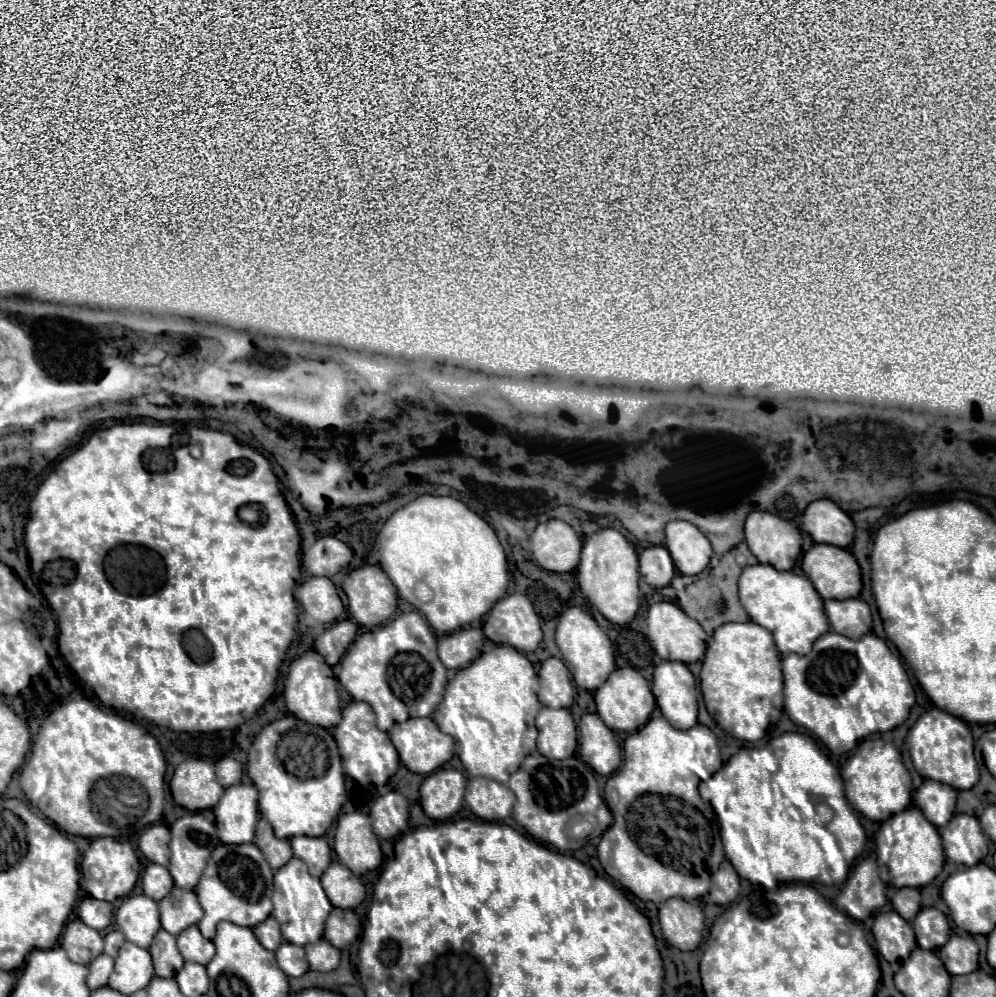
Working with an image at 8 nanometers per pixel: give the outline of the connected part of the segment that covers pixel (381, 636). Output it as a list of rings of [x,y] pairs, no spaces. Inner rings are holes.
[[[410,611],[358,635],[340,661],[338,681],[356,701],[370,703],[376,713],[376,725],[388,731],[392,723],[404,722],[409,717],[430,717],[446,685],[446,667],[436,655],[436,637],[426,619]],[[432,671],[434,679],[430,677]]]

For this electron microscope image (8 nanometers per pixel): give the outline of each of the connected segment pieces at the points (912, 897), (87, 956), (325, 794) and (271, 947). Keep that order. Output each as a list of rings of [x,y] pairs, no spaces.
[[[898,889],[892,897],[894,911],[906,921],[912,921],[920,911],[920,891],[918,889]]]
[[[74,919],[64,929],[62,947],[66,949],[68,957],[74,963],[88,965],[90,961],[94,961],[102,953],[104,941],[102,941],[102,935],[98,931],[90,929],[80,919]]]
[[[292,715],[272,721],[256,737],[248,755],[248,775],[260,791],[258,809],[262,817],[272,825],[276,837],[280,839],[290,839],[294,835],[310,835],[310,837],[324,835],[346,799],[344,773],[334,737],[330,735],[328,729],[302,723]]]
[[[268,917],[260,925],[256,925],[252,931],[254,931],[256,939],[260,941],[260,945],[264,949],[268,949],[268,951],[276,951],[278,945],[284,941],[282,935],[280,935],[280,925],[278,925],[278,921],[274,917]]]

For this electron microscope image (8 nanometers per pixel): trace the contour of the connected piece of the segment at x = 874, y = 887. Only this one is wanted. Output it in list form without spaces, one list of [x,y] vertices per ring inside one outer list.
[[[871,858],[860,859],[855,864],[846,887],[838,895],[840,911],[858,921],[866,921],[884,905],[884,883],[877,871],[878,866]]]

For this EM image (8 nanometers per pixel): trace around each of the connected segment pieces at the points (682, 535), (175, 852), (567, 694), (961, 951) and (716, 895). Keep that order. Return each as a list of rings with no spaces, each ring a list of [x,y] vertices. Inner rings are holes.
[[[670,521],[666,525],[666,549],[682,575],[698,575],[712,557],[708,537],[688,521]]]
[[[188,813],[184,817],[180,817],[174,825],[170,825],[170,833],[172,833],[172,857],[170,857],[170,865],[168,871],[176,883],[176,887],[180,889],[194,889],[200,873],[204,871],[204,865],[212,853],[212,849],[220,843],[220,839],[216,837],[216,827],[200,813]]]
[[[550,657],[540,667],[540,691],[538,699],[546,707],[568,709],[574,699],[574,687],[566,665],[558,657]]]
[[[952,935],[948,943],[938,949],[938,957],[950,975],[966,975],[978,969],[978,945],[970,937]]]
[[[724,861],[718,869],[718,873],[712,875],[712,889],[710,889],[710,901],[716,905],[728,905],[732,903],[740,893],[740,879],[734,867]]]

